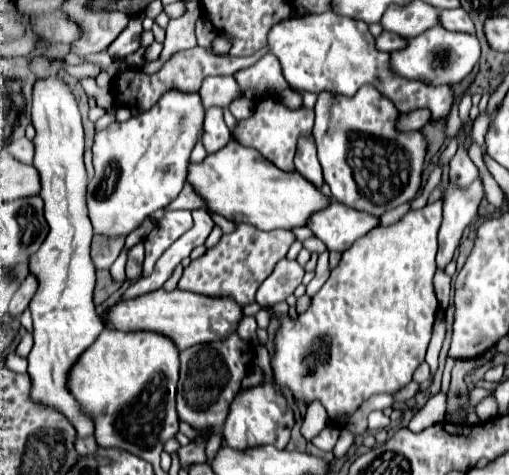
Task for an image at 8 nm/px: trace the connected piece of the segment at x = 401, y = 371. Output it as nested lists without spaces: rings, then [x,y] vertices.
[[[473,121],[469,126],[463,126],[450,139],[445,151],[439,157],[438,164],[430,174],[420,197],[411,203],[411,209],[402,220],[392,226],[378,226],[360,238],[354,246],[350,246],[344,254],[340,264],[332,270],[326,284],[320,292],[312,298],[306,312],[298,314],[298,318],[290,318],[288,314],[274,314],[272,308],[262,308],[260,304],[244,306],[244,314],[252,316],[260,310],[268,310],[270,318],[278,318],[280,326],[274,336],[274,354],[272,354],[272,372],[274,372],[274,386],[276,390],[284,392],[290,390],[296,404],[312,404],[318,400],[332,422],[342,416],[352,416],[364,400],[374,394],[396,394],[402,390],[410,380],[414,370],[420,362],[424,362],[426,348],[432,336],[432,324],[438,310],[438,300],[434,296],[434,274],[436,274],[436,236],[442,222],[442,204],[444,200],[436,200],[427,205],[432,189],[441,181],[443,167],[450,162],[450,180],[460,188],[466,190],[472,182],[482,180],[480,170],[470,160],[470,156],[458,148],[458,136],[468,136],[472,130]]]

